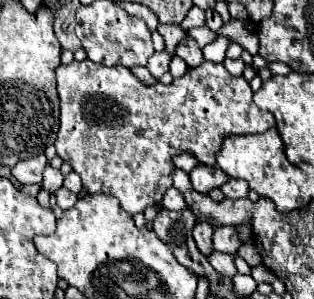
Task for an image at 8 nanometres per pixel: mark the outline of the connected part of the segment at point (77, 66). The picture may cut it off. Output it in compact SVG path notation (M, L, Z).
M82 60L82 62L72 62L68 66L58 66L56 68L56 80L58 80L58 94L60 94L60 130L58 130L58 136L56 136L56 150L58 150L58 156L62 160L66 160L72 170L82 178L82 186L90 192L90 194L110 194L110 196L116 196L120 200L120 206L128 212L128 214L142 214L146 208L150 206L158 206L160 208L160 202L166 194L166 190L172 187L172 174L175 170L174 164L170 162L172 154L176 152L182 152L182 150L190 150L198 156L198 160L202 164L208 164L212 166L214 164L214 154L222 142L222 134L260 134L260 132L266 132L270 130L272 126L276 126L274 122L274 116L266 110L260 110L254 102L252 102L252 90L250 90L250 84L246 82L244 76L232 76L224 64L214 64L214 62L204 62L202 66L198 68L188 68L184 76L180 78L174 78L172 84L164 86L164 84L154 84L154 86L142 86L136 78L132 80L132 96L128 94L128 100L126 100L126 74L132 74L128 68L124 66L104 66L104 64L96 64L92 60Z

